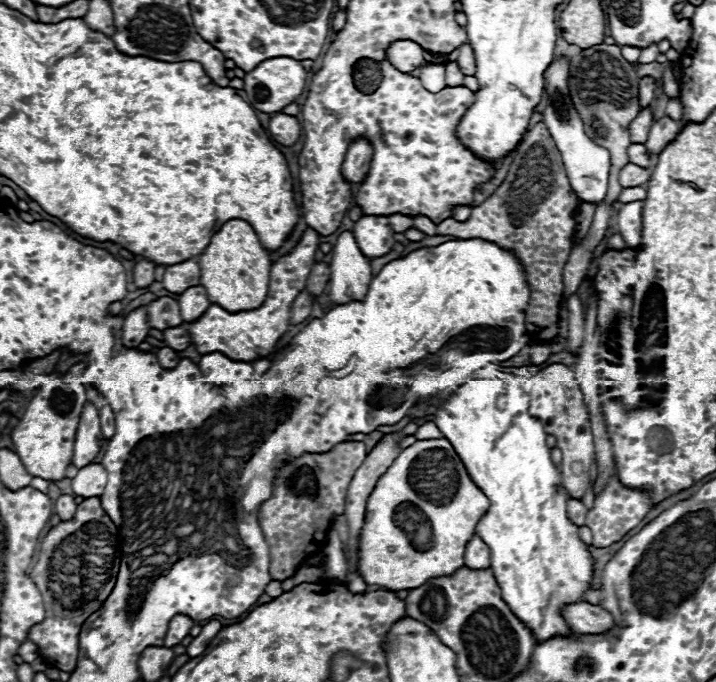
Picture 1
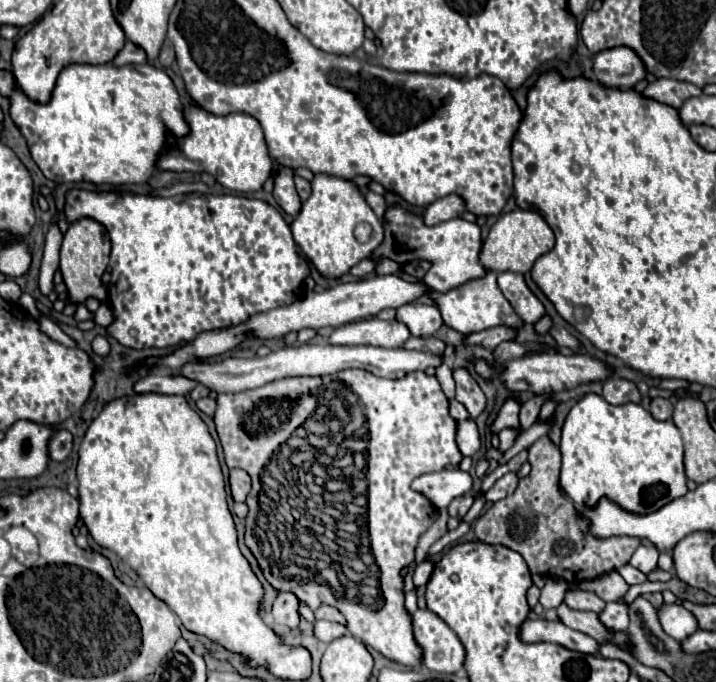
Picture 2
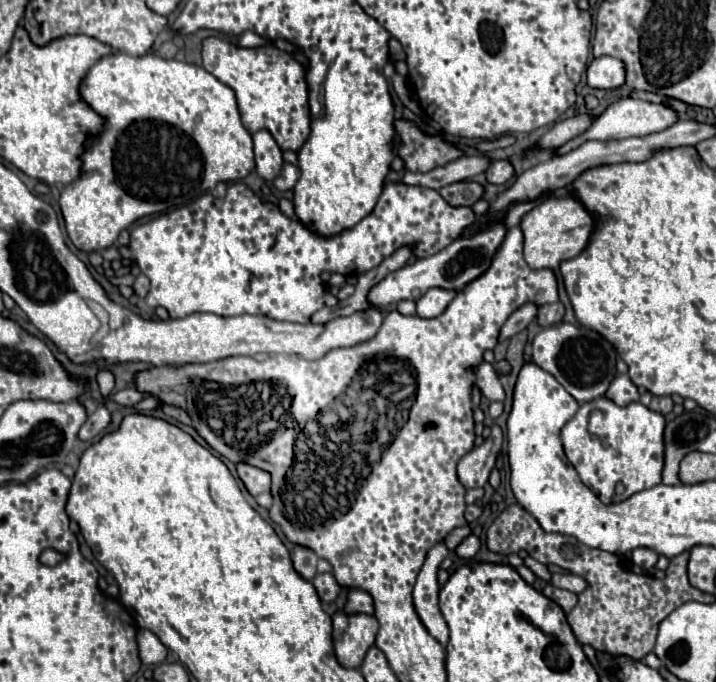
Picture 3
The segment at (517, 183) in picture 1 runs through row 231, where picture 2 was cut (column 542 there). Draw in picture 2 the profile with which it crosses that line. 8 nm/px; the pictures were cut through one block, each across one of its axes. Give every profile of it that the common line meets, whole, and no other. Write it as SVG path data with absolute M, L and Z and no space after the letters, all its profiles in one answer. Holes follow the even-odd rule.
M548 436L532 444L528 462L532 464L532 472L520 480L516 492L494 502L484 516L476 520L476 538L486 544L502 544L522 554L532 575L567 579L569 583L592 580L628 564L641 539L636 536L596 538L590 534L588 518L576 510L574 502L564 496L558 486L560 450Z

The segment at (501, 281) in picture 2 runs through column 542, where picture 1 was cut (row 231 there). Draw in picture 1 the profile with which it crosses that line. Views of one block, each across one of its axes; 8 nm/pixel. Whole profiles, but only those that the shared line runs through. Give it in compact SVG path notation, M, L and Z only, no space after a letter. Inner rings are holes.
M308 228L304 232L300 244L288 256L284 256L272 264L270 286L268 286L268 296L266 296L264 304L256 310L234 312L234 314L226 312L218 304L212 304L198 320L186 324L192 346L196 346L196 350L202 356L210 354L210 352L222 352L224 356L230 356L230 360L252 362L252 360L260 360L260 358L268 356L274 350L276 342L282 338L282 334L288 330L290 306L292 306L294 298L304 290L306 278L314 266L316 248L318 248L318 232Z

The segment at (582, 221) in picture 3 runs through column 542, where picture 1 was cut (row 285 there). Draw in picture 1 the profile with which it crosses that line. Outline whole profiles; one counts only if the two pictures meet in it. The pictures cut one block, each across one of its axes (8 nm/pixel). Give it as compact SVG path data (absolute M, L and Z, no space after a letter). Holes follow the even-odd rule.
M244 220L226 222L214 236L210 246L198 258L200 284L206 288L210 302L228 312L244 312L258 308L268 294L270 280L270 254L262 248L256 232Z

